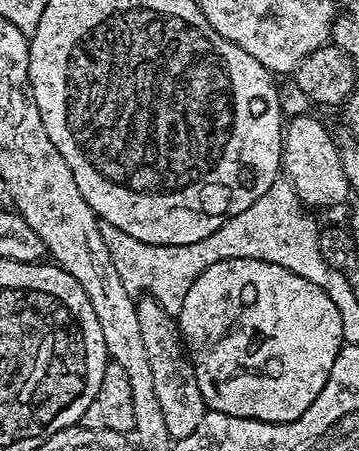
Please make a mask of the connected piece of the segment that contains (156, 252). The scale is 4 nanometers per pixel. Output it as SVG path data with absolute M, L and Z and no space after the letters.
M229 217L221 223L221 228L217 231L210 230L196 244L151 245L133 239L130 234L123 233L115 225L103 221L100 223L100 236L103 237L103 243L112 257L117 276L121 278L123 287L132 297L150 292L154 298L163 301L167 295L167 275L171 275L172 283L184 291L201 272L213 263L217 263L220 259L237 258L237 251L233 251L233 220Z

